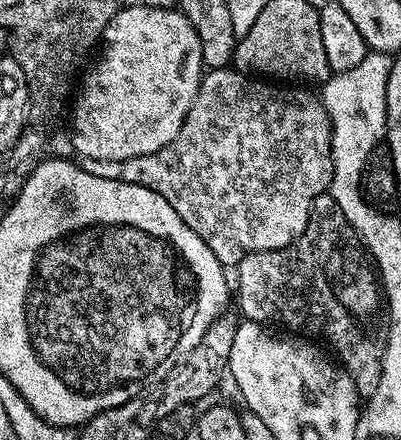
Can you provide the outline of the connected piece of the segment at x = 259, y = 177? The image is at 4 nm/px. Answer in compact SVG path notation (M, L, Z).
M222 68L219 70L209 70L204 75L199 84L199 92L183 120L183 128L179 128L179 136L171 140L159 152L151 152L147 156L139 156L131 160L119 160L118 162L108 162L107 160L91 160L81 158L80 166L91 176L103 176L103 180L119 180L123 184L139 184L143 188L151 188L151 192L159 192L175 212L195 233L204 240L207 248L215 252L215 256L226 268L236 267L237 263L245 259L246 254L251 252L275 251L279 248L287 248L296 238L305 231L309 223L309 217L313 211L313 201L320 194L326 193L329 189L329 181L333 175L333 149L331 140L333 139L333 129L329 123L329 117L325 111L325 104L316 93L312 94L312 89L292 90L289 84L274 84L269 80L262 80L256 76L241 73L236 68Z

